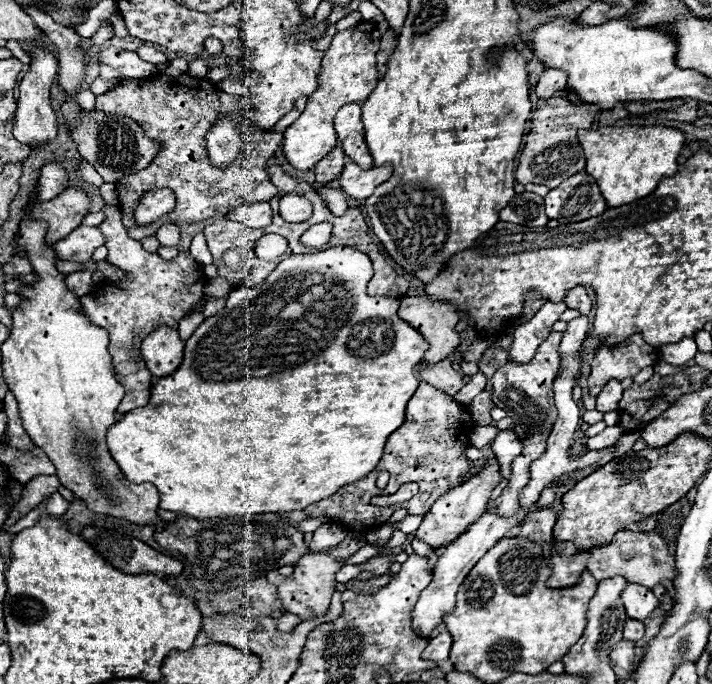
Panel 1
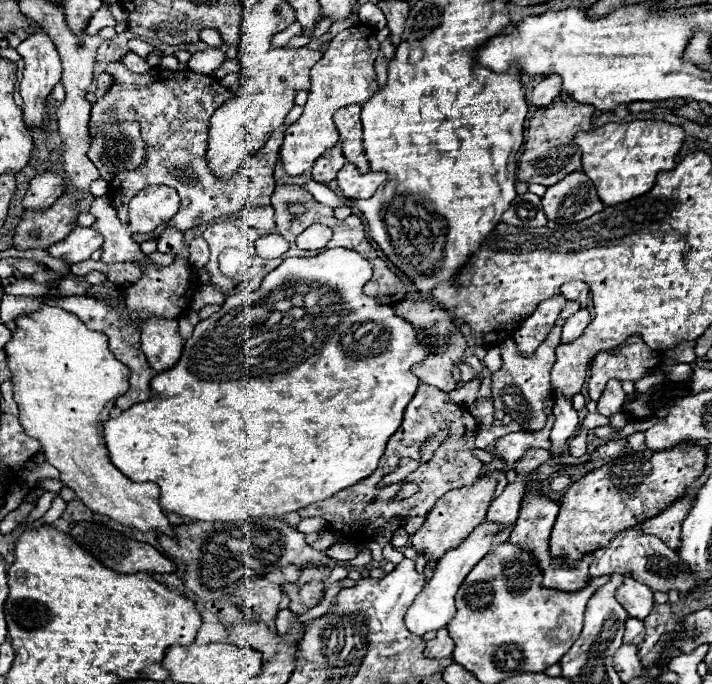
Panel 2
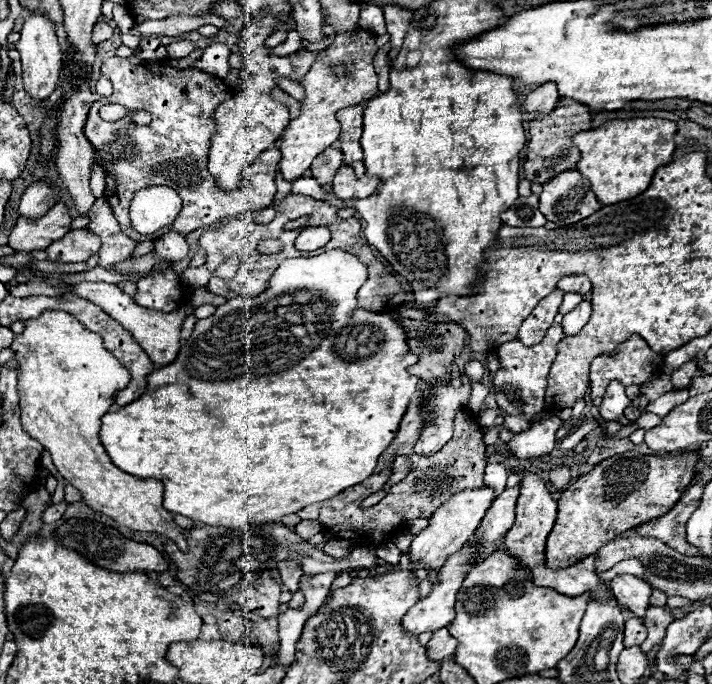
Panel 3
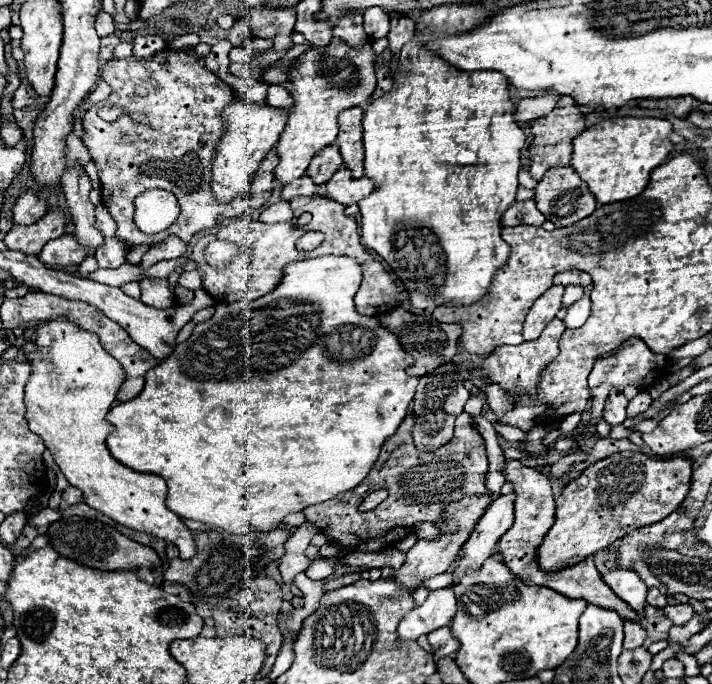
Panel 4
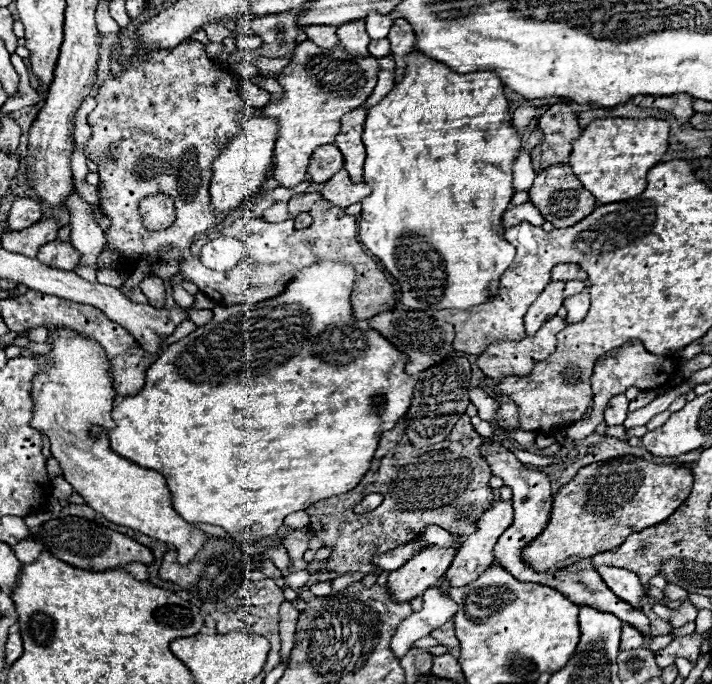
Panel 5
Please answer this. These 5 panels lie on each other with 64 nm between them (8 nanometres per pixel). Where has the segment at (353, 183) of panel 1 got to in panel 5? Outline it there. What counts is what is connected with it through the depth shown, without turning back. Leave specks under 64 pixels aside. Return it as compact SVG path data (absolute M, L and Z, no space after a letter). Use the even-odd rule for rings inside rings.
M340 170L338 174L334 174L320 190L320 196L338 208L348 208L360 202L362 198L366 198L368 194L370 194L370 188L364 186L364 182L352 184L346 170Z

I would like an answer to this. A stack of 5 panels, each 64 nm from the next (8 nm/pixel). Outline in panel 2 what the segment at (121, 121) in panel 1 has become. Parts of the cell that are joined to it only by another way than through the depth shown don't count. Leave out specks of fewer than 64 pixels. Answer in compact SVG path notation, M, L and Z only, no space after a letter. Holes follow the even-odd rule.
M114 122L92 138L88 158L96 164L100 176L110 180L118 170L140 166L144 162L144 148L138 122Z

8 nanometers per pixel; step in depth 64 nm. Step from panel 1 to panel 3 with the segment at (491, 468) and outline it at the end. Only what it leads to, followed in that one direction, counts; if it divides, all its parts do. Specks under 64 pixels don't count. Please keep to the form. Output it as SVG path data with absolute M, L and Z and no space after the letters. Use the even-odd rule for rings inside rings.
M480 488L480 490L462 490L460 494L454 494L446 504L442 504L430 518L430 526L414 536L412 546L410 546L410 566L420 564L426 572L440 572L444 562L460 550L470 536L476 532L480 518L484 518L488 506L494 500L494 490L492 488Z

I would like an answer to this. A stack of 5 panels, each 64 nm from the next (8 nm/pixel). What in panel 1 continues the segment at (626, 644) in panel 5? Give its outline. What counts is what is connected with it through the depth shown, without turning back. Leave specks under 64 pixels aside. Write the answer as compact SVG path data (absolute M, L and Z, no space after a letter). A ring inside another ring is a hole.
M628 618L626 626L624 626L624 640L638 642L638 640L642 640L642 636L644 636L644 622Z

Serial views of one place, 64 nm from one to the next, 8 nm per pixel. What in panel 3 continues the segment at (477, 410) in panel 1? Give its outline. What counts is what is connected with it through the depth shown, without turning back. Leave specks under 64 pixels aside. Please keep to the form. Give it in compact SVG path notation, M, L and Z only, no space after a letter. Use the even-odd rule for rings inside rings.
M482 408L476 418L478 418L478 422L480 422L482 426L494 426L494 418L500 416L500 414L502 414L502 412L500 412L498 408Z

